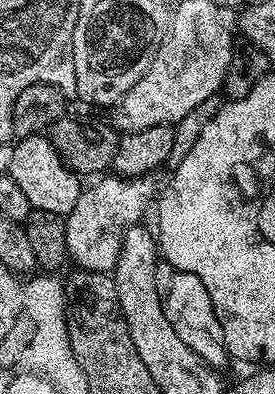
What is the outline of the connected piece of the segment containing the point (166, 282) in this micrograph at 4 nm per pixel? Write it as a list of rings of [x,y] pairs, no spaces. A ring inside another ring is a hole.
[[[160,261],[156,265],[156,293],[160,293],[160,305],[164,309],[164,317],[168,317],[168,325],[176,329],[176,337],[196,353],[208,366],[222,369],[228,363],[226,346],[224,345],[224,329],[220,329],[220,321],[216,317],[216,309],[212,309],[212,297],[208,297],[208,289],[196,273],[188,273],[176,269],[172,264]]]

